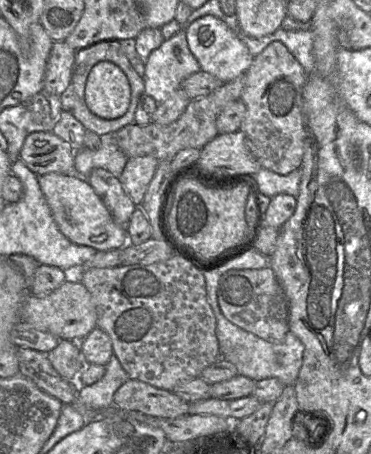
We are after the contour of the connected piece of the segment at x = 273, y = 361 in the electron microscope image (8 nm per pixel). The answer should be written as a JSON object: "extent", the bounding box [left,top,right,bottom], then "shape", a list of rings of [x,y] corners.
{"extent":[204,248,305,386],"shape":[[[253,248],[219,268],[204,272],[207,300],[216,318],[216,336],[220,351],[219,359],[233,363],[237,368],[238,375],[246,376],[254,381],[277,378],[285,386],[294,385],[303,364],[305,346],[302,341],[289,330],[282,343],[274,344],[268,342],[227,320],[223,316],[218,304],[217,288],[223,274],[229,270],[262,269],[267,266],[269,266],[269,257]]]}

